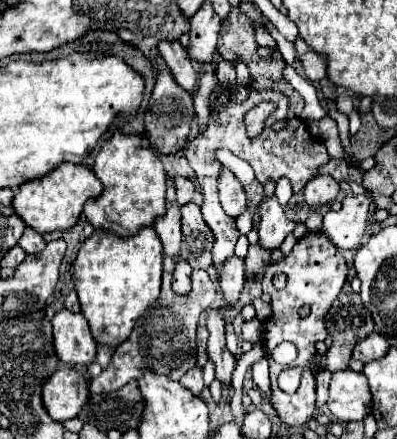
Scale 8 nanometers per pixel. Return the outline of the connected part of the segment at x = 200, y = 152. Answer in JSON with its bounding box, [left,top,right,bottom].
[185,88,329,268]

